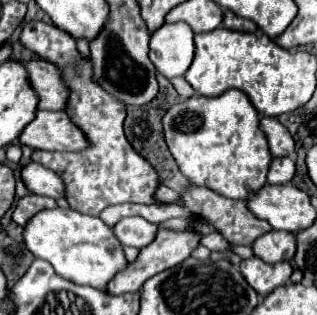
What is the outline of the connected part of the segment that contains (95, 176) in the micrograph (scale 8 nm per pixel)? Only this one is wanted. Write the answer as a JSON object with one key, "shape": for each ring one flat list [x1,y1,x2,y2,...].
{"shape":[[32,21,24,27,20,35,20,43,36,51,46,61,58,65,64,73,64,81,72,89,70,101,68,101,68,115,72,121,86,133,90,147,78,153,50,153,50,151,36,151,32,159,44,167,50,167,54,173,58,173,66,185,66,199,72,209,86,215,100,215,106,207,118,205,118,203,160,203,156,199,156,189,160,187,160,179,156,175,156,169,134,151,132,145,128,145,128,139,124,135,124,119,126,119,126,107,124,103,116,101,112,95,108,95,96,81,92,81,92,65,90,61,84,61,78,55,76,41,60,31,54,25,46,25,42,21]]}

